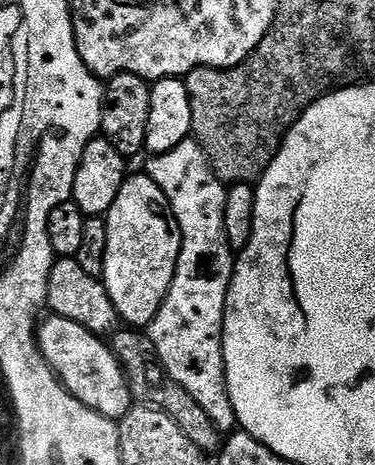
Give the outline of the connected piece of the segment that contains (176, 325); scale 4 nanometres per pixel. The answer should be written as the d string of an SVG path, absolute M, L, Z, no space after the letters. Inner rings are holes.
M194 139L183 141L177 147L173 147L173 151L154 154L150 160L151 162L145 166L145 172L155 180L157 187L165 195L180 240L173 283L169 287L167 298L161 303L157 315L149 326L151 348L167 376L185 391L189 391L189 395L193 395L201 411L205 411L205 415L219 428L220 434L227 435L237 425L223 366L223 316L231 277L235 274L235 257L225 235L225 199L228 186L211 170L211 164L203 154L203 148Z

